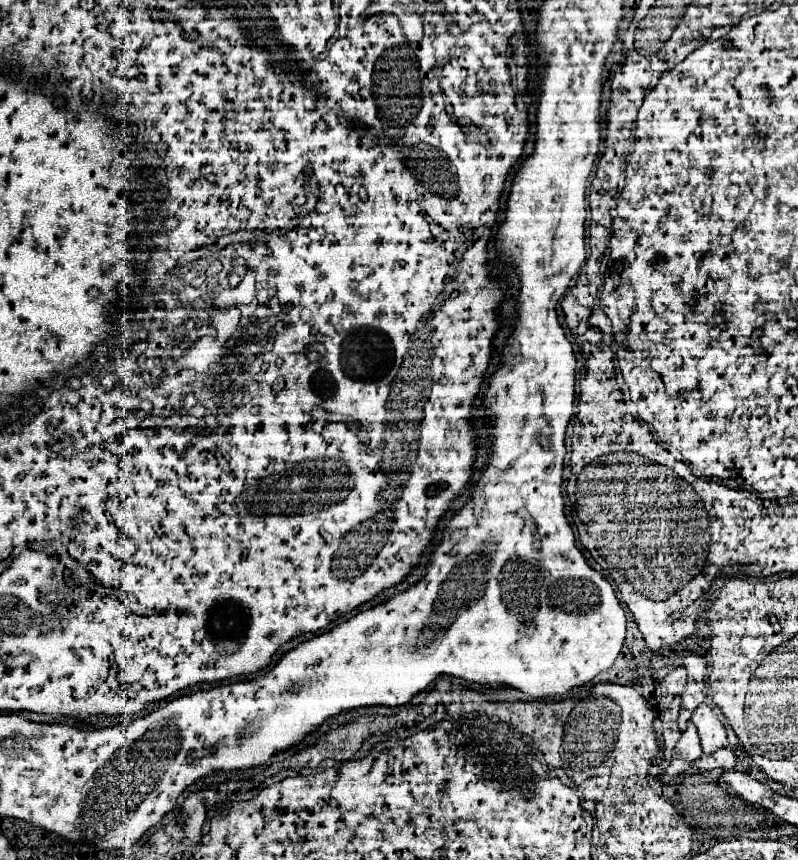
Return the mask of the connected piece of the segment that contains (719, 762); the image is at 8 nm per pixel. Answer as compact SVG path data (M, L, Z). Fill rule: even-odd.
M725 747L721 751L715 751L713 755L707 755L709 759L705 759L703 763L703 771L711 771L711 769L733 769L735 765L735 751Z

